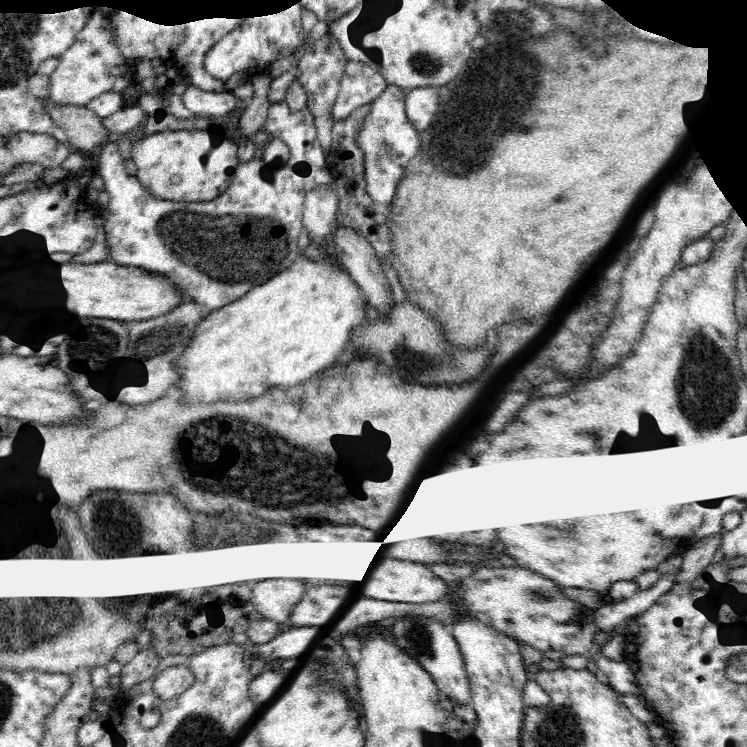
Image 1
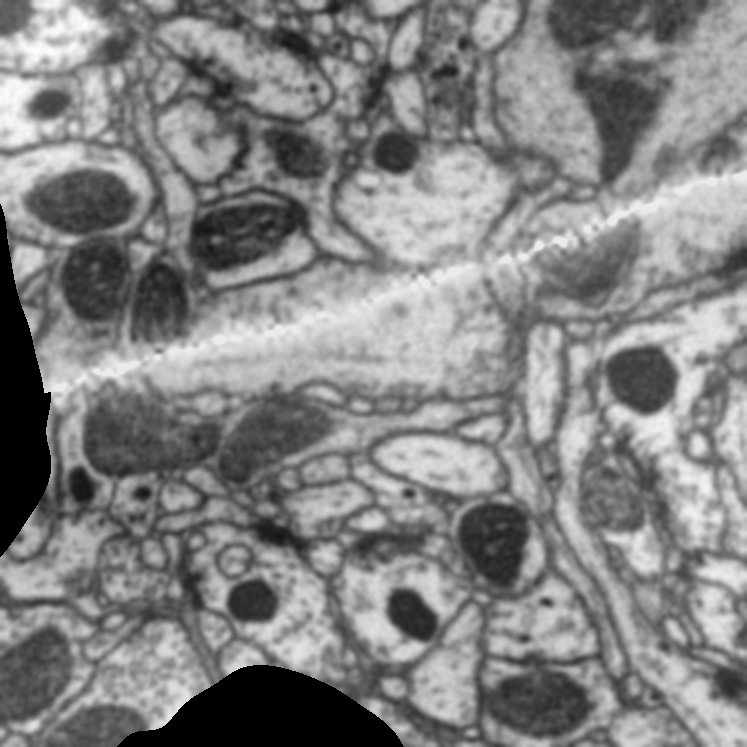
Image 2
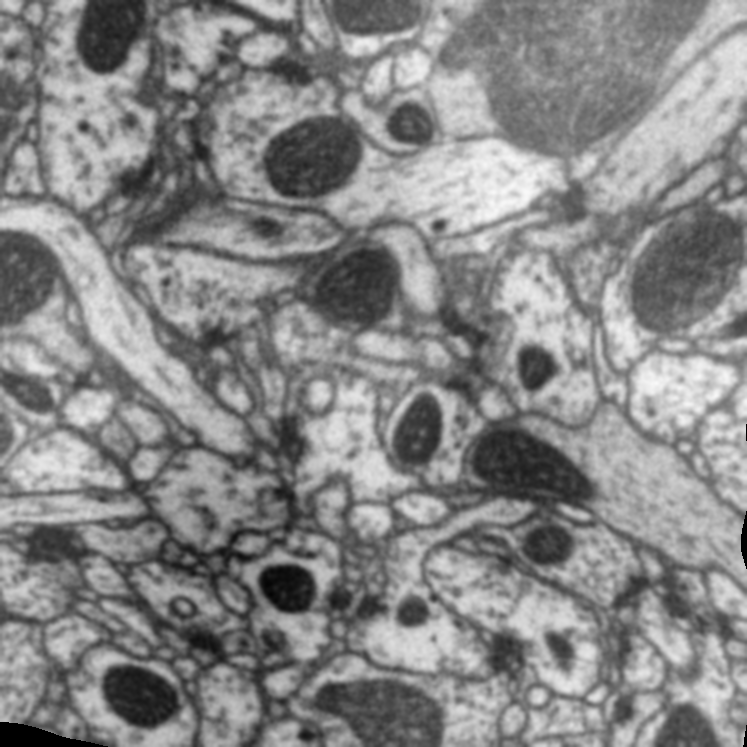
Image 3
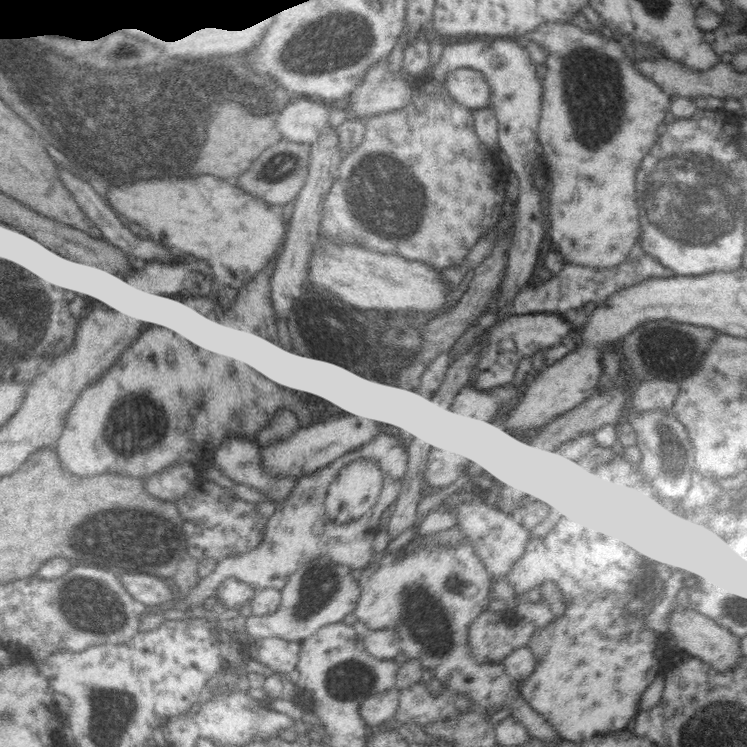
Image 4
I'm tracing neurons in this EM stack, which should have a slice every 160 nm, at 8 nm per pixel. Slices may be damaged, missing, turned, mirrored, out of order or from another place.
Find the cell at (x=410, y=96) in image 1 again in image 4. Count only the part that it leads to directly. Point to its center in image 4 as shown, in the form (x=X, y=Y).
(x=303, y=121)

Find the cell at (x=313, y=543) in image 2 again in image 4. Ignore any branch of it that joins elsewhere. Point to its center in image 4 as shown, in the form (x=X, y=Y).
(x=378, y=709)

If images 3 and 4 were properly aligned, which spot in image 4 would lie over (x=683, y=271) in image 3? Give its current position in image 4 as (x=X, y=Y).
(x=2, y=304)

